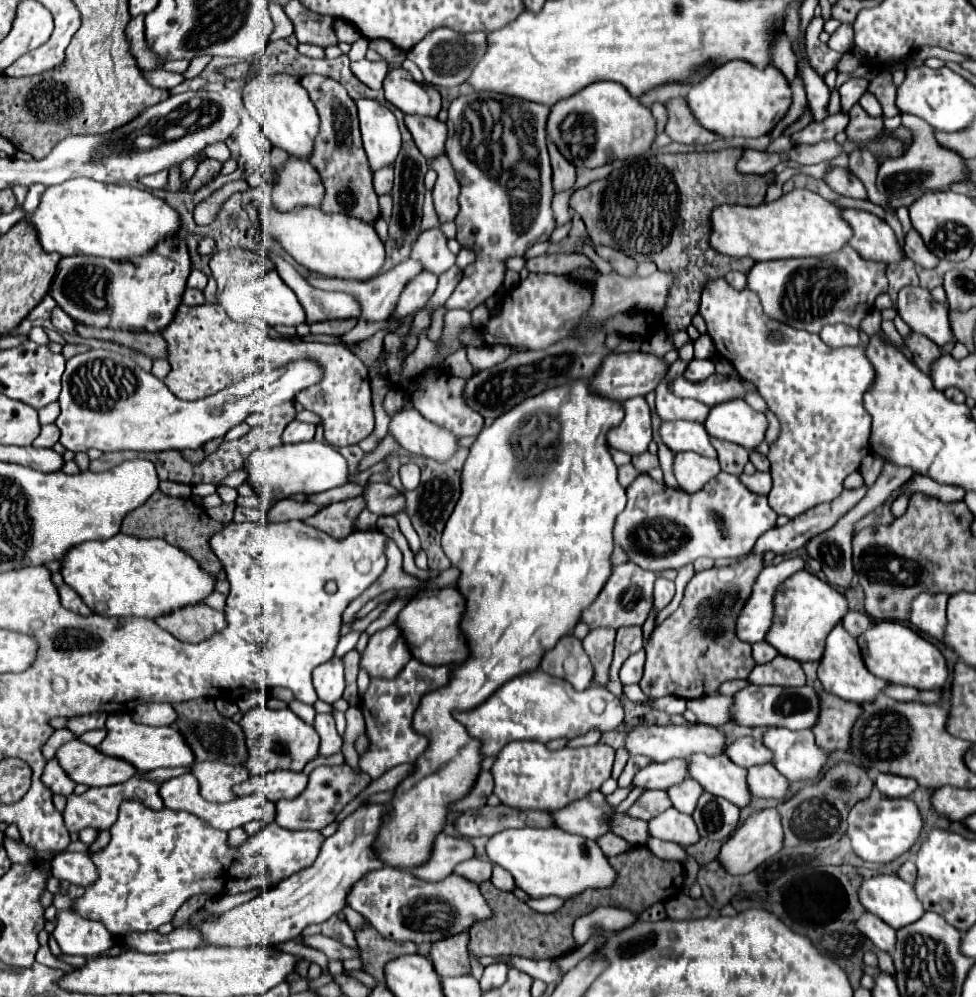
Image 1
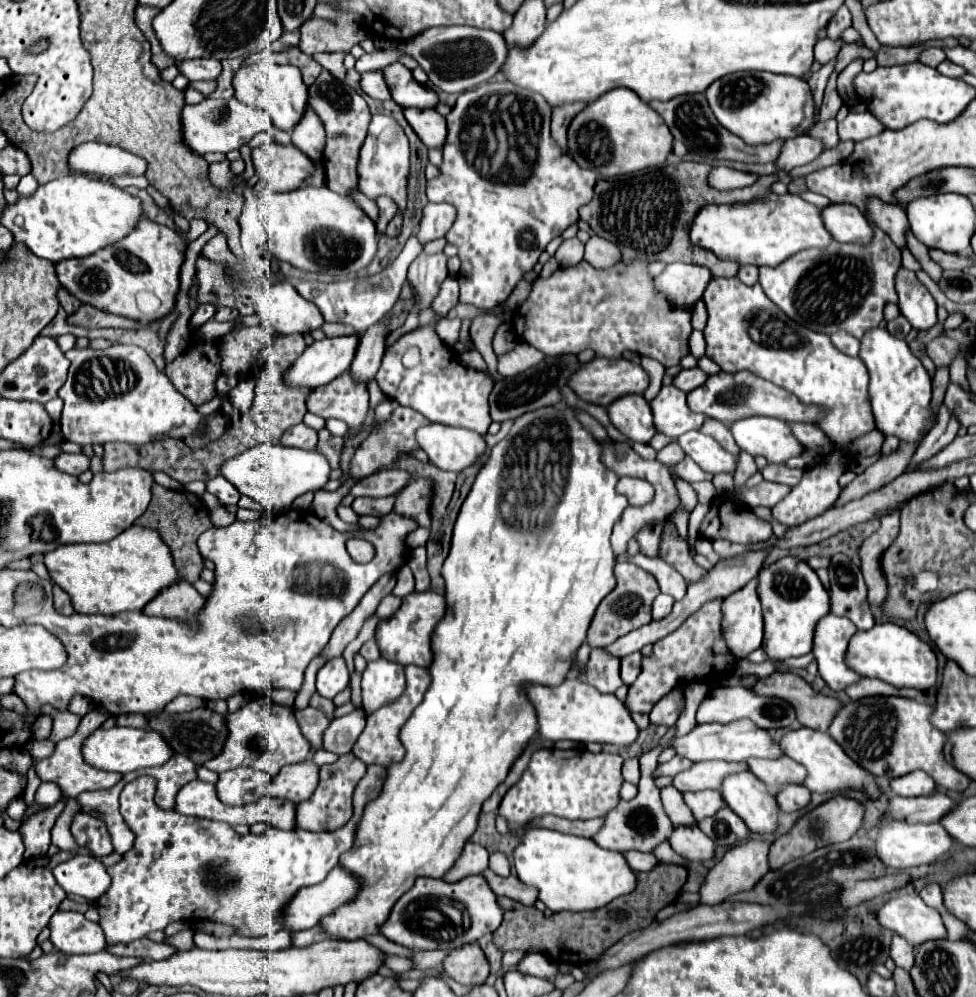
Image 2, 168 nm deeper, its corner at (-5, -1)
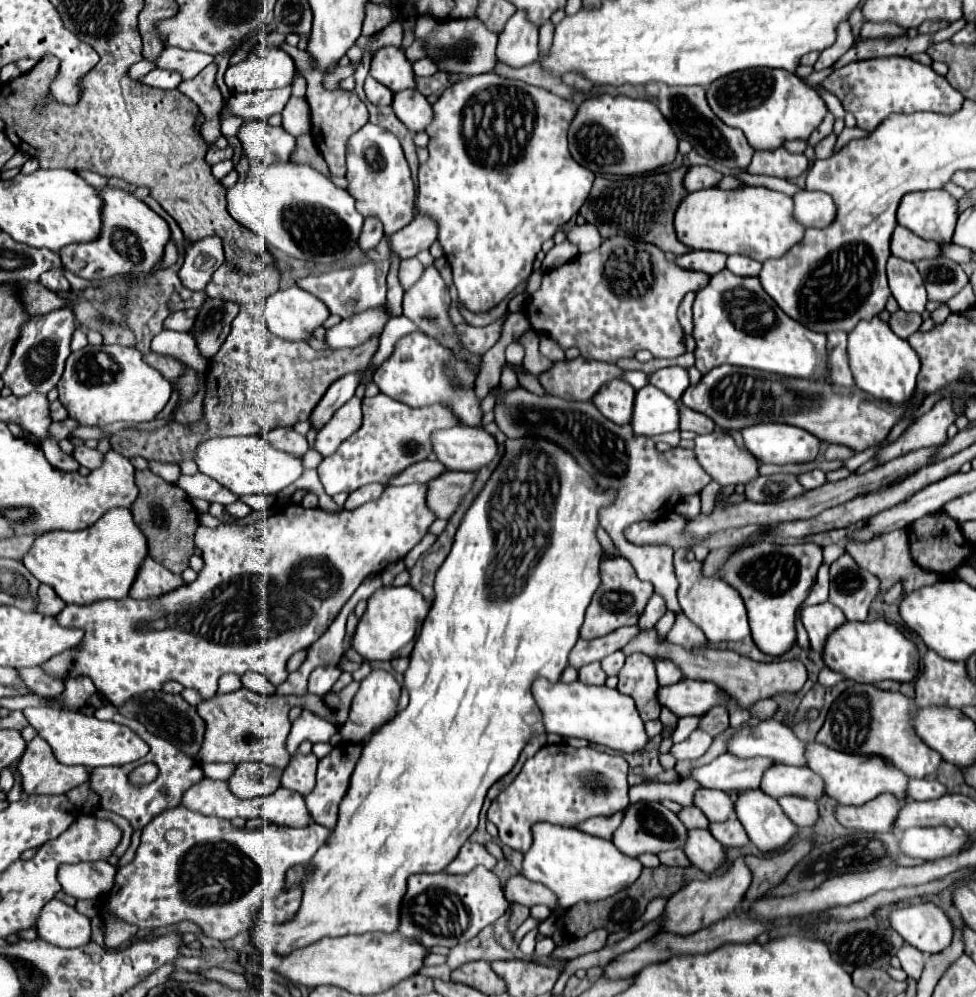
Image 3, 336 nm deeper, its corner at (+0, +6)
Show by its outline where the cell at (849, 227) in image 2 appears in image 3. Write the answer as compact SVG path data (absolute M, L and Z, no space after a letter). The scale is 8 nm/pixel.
M801 190L795 194L795 218L801 224L807 224L807 228L827 228L833 224L837 210L835 202L825 192L809 192Z

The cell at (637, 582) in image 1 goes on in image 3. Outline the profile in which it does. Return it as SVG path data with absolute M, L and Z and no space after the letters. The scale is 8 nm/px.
M605 558L601 560L601 586L597 588L587 614L585 622L581 626L581 638L583 640L593 640L599 636L605 636L621 626L631 626L639 622L639 616L643 614L643 608L647 600L653 594L653 586L649 582L643 582L637 578L635 570L631 568L631 562L625 558Z

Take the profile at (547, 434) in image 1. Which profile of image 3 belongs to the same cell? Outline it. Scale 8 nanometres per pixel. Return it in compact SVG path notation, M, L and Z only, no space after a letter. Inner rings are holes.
M519 438L519 440L507 440L505 442L505 454L499 462L499 466L493 470L489 480L485 482L483 490L475 496L473 504L465 512L453 540L453 548L447 556L447 560L441 564L437 576L435 576L435 598L431 604L431 610L423 622L419 640L409 656L411 664L405 670L405 688L409 692L409 706L399 712L393 720L381 726L379 732L371 736L371 740L363 746L363 754L355 766L355 772L351 776L351 786L349 792L345 794L341 806L339 806L339 822L335 830L331 832L331 838L319 852L315 854L315 864L313 874L307 874L301 866L295 866L287 872L289 884L303 882L303 902L297 912L297 916L285 924L267 924L267 922L257 922L253 930L253 942L261 950L273 950L275 954L287 954L297 948L305 948L325 936L347 936L347 934L365 934L365 932L395 932L399 926L399 904L401 898L407 890L407 878L411 874L435 874L441 872L449 866L451 860L455 860L459 848L465 844L465 840L475 832L479 812L485 800L487 790L503 778L517 762L521 750L529 742L531 736L545 732L541 712L531 696L531 684L537 678L547 678L551 682L557 682L561 678L561 672L567 666L567 658L575 642L579 640L579 630L583 624L585 610L595 594L595 590L601 584L599 576L599 564L603 556L603 548L597 540L597 528L599 528L599 510L607 508L615 502L617 492L601 488L583 468L579 468L579 462L565 450L559 448L553 440L547 438ZM491 484L491 500L487 500L487 510L485 510L485 490L489 490Z

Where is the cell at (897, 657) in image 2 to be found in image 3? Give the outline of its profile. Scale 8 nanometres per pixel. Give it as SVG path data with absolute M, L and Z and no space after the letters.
M885 620L873 622L845 622L835 632L831 632L823 660L829 668L841 672L847 680L853 682L881 682L881 680L897 680L911 682L915 678L915 662L919 660L917 646L893 624Z

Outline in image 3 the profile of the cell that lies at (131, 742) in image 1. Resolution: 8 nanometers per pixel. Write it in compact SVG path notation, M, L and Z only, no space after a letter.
M25 708L23 714L29 724L39 732L39 736L51 744L53 754L61 764L81 764L87 768L115 764L121 766L135 762L149 752L143 738L139 738L131 728L115 722L101 722L81 712L59 712L53 708Z

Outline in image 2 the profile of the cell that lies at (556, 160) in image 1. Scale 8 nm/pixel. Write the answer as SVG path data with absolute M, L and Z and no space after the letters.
M564 103L560 107L552 107L552 137L566 151L566 131L578 111L582 111L586 103Z

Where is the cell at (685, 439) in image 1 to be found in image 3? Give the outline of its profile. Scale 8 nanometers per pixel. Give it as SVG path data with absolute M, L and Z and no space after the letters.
M705 434L695 438L695 458L701 468L721 486L737 486L755 480L759 460L741 450L727 434Z

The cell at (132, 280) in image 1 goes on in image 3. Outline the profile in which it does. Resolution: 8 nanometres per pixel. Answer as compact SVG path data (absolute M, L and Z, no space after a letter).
M107 186L105 190L101 190L101 198L103 198L103 228L99 240L71 244L63 248L59 252L63 266L71 270L75 276L81 276L85 280L127 276L131 282L155 272L159 268L159 262L163 260L165 244L171 238L169 224L159 214L155 214L145 202L137 200L125 190L115 190Z

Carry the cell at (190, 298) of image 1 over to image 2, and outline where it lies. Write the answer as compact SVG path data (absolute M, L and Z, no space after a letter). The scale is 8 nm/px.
M198 307L198 309L194 311L194 315L190 317L190 327L192 327L192 329L202 327L206 321L210 321L210 319L214 317L214 313L216 313L216 307Z

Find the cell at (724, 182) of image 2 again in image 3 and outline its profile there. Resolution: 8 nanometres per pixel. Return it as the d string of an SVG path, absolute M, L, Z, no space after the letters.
M693 166L693 168L689 168L689 172L685 176L685 188L689 192L715 188L721 178L723 178L723 174L711 166Z

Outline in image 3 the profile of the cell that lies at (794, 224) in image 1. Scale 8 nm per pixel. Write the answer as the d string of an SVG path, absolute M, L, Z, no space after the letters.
M745 186L687 194L675 212L675 230L677 238L695 250L743 254L757 262L765 262L783 256L793 244L803 240L807 228L793 218L793 200L787 194L763 186Z

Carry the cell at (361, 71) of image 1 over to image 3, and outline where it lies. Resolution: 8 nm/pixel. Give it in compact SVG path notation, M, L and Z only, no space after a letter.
M367 76L367 80L365 80L365 94L373 104L381 104L381 106L391 104L391 100L393 100L393 92L371 76Z

